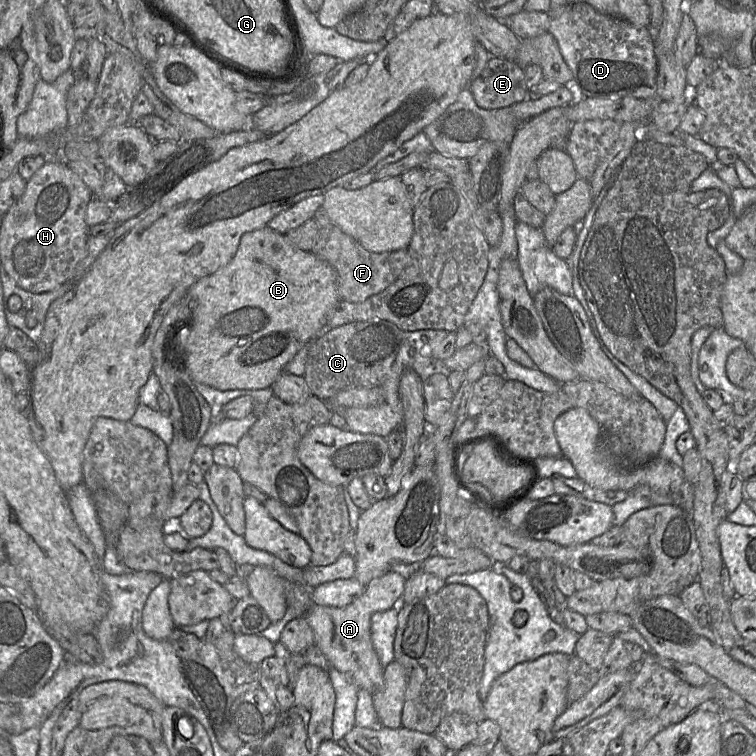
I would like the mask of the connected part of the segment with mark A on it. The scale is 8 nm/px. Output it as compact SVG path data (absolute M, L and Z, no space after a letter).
M390 570L381 577L373 579L363 594L351 604L340 608L314 604L303 616L314 633L315 645L331 666L346 677L350 677L360 689L365 689L371 694L380 690L384 684L384 667L371 640L371 617L376 612L398 606L402 600L405 584L406 579L403 576Z

